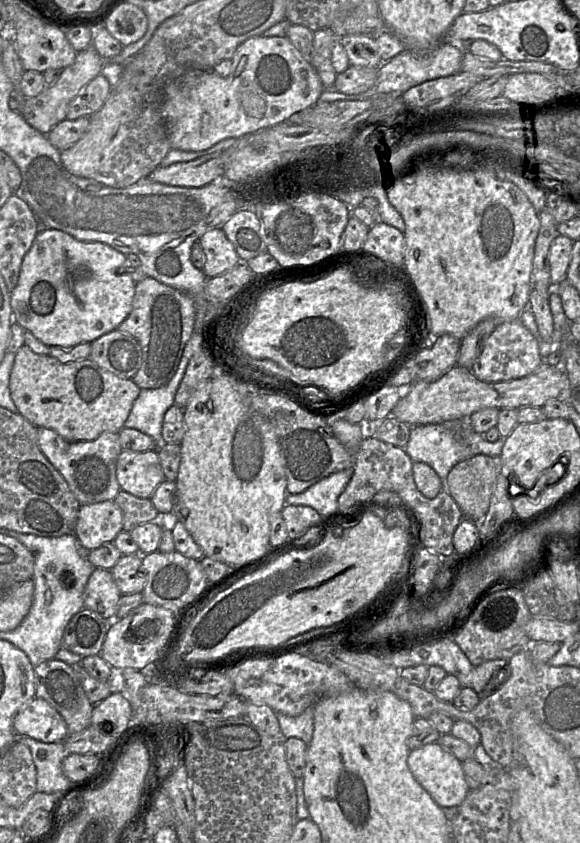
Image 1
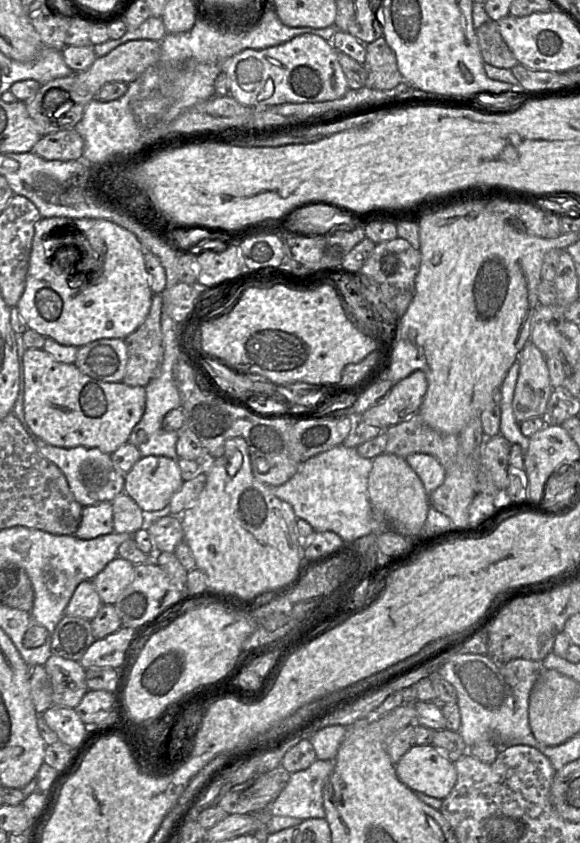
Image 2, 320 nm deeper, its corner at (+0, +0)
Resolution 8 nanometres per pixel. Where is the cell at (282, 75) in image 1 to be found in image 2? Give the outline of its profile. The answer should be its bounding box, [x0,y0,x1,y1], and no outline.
[221,33,349,107]

